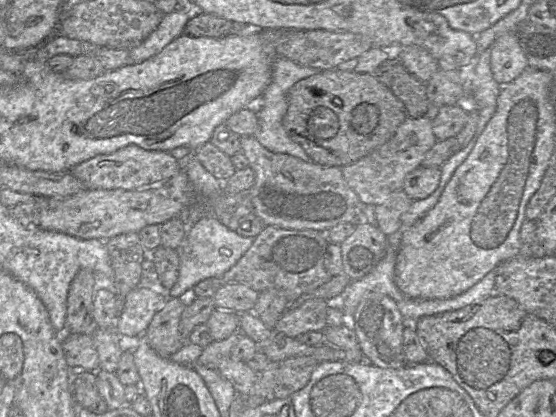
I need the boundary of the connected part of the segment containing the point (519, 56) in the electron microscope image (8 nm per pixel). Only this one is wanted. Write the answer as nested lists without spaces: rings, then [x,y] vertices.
[[[513,32],[498,37],[491,46],[490,65],[494,80],[505,85],[529,68],[528,60]]]

